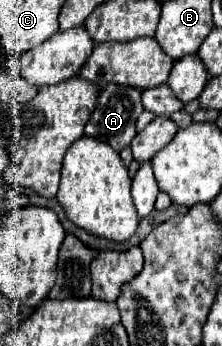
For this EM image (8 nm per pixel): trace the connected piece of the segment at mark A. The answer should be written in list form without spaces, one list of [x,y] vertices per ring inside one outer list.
[[[107,84],[101,90],[101,94],[97,98],[97,108],[93,110],[93,116],[89,118],[89,122],[85,126],[85,136],[95,138],[97,142],[105,142],[115,152],[121,152],[125,146],[129,146],[129,142],[137,134],[135,122],[137,122],[141,112],[143,112],[141,90],[131,88],[131,86],[121,86],[121,84]]]

